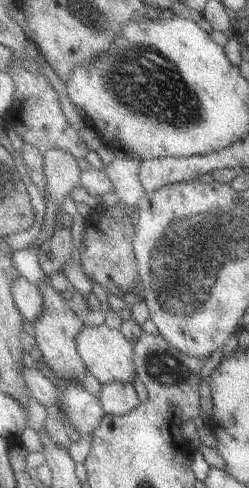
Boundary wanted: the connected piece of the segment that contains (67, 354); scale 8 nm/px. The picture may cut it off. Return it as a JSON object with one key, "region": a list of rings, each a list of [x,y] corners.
{"region":[[[49,280],[39,285],[44,298],[44,311],[42,315],[33,323],[34,334],[33,341],[37,344],[42,353],[42,360],[55,374],[65,381],[79,381],[85,378],[89,372],[88,365],[81,358],[77,350],[77,337],[85,327],[83,317],[78,316],[71,310],[68,299],[63,297],[61,292],[53,290]]]}

